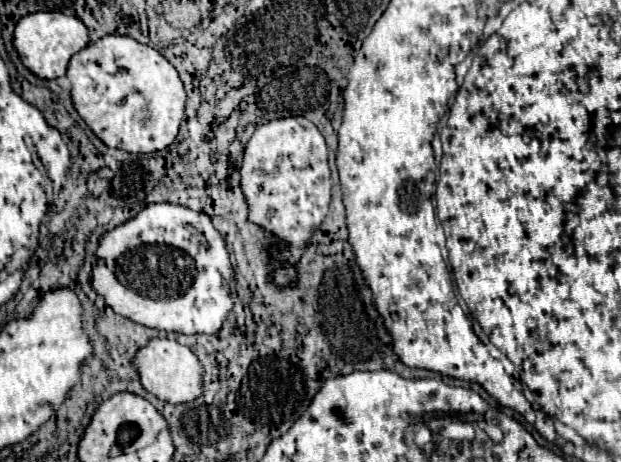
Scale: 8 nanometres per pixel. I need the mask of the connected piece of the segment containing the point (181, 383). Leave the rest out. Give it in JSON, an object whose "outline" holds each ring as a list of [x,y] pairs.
{"outline":[[[152,338],[138,354],[134,356],[134,368],[140,376],[142,386],[154,394],[156,398],[168,402],[168,404],[180,404],[190,402],[200,396],[200,382],[202,382],[202,366],[198,358],[176,340],[168,338]]]}

